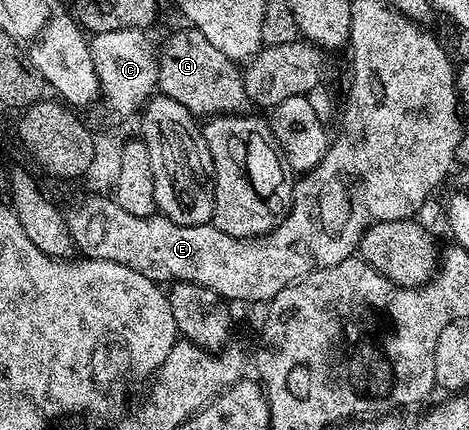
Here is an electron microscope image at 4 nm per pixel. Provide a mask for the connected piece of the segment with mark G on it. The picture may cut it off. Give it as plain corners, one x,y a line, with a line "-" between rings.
185,27
179,33
174,33
166,41
166,46
161,46
158,56
158,83
157,88
161,96
176,99
180,107
188,107
188,111
199,119
209,119
219,115
246,115
251,112
252,106
248,99
248,91
244,87
242,69
239,62
228,59
217,47
212,47
204,35
193,27

